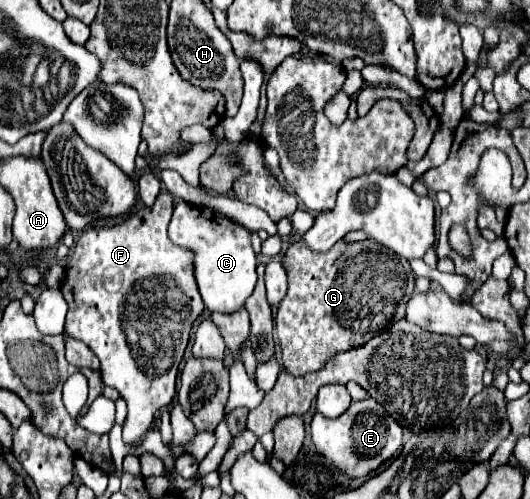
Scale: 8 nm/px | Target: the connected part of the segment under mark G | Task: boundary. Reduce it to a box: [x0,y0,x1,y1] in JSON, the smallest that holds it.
[275,240,415,376]

